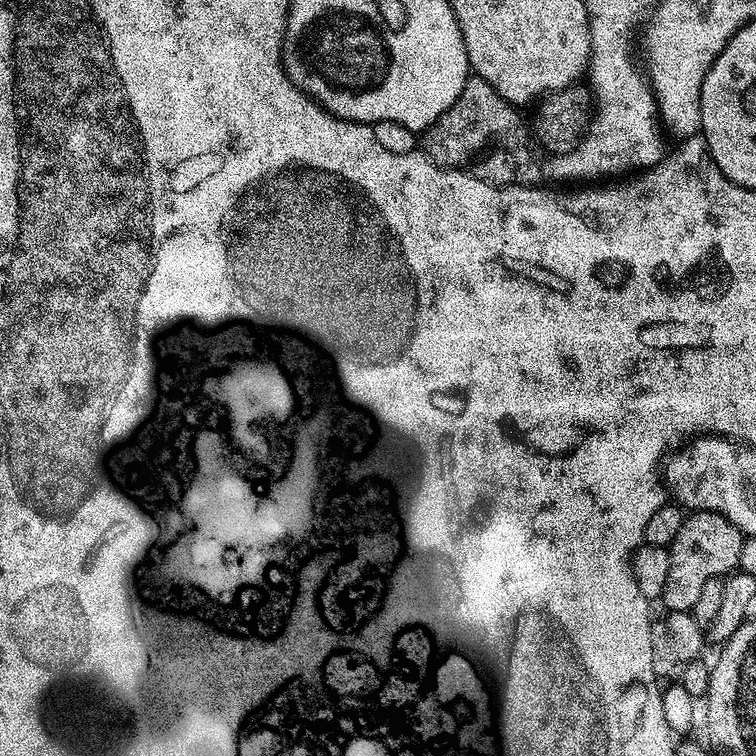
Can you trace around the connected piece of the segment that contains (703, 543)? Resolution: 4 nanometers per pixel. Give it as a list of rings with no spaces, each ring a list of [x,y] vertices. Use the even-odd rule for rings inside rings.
[[[693,511],[685,515],[682,530],[678,530],[674,542],[668,545],[670,574],[666,574],[666,586],[662,604],[668,612],[691,612],[694,602],[702,595],[706,582],[715,576],[724,578],[737,571],[746,537],[725,516],[717,512]]]

